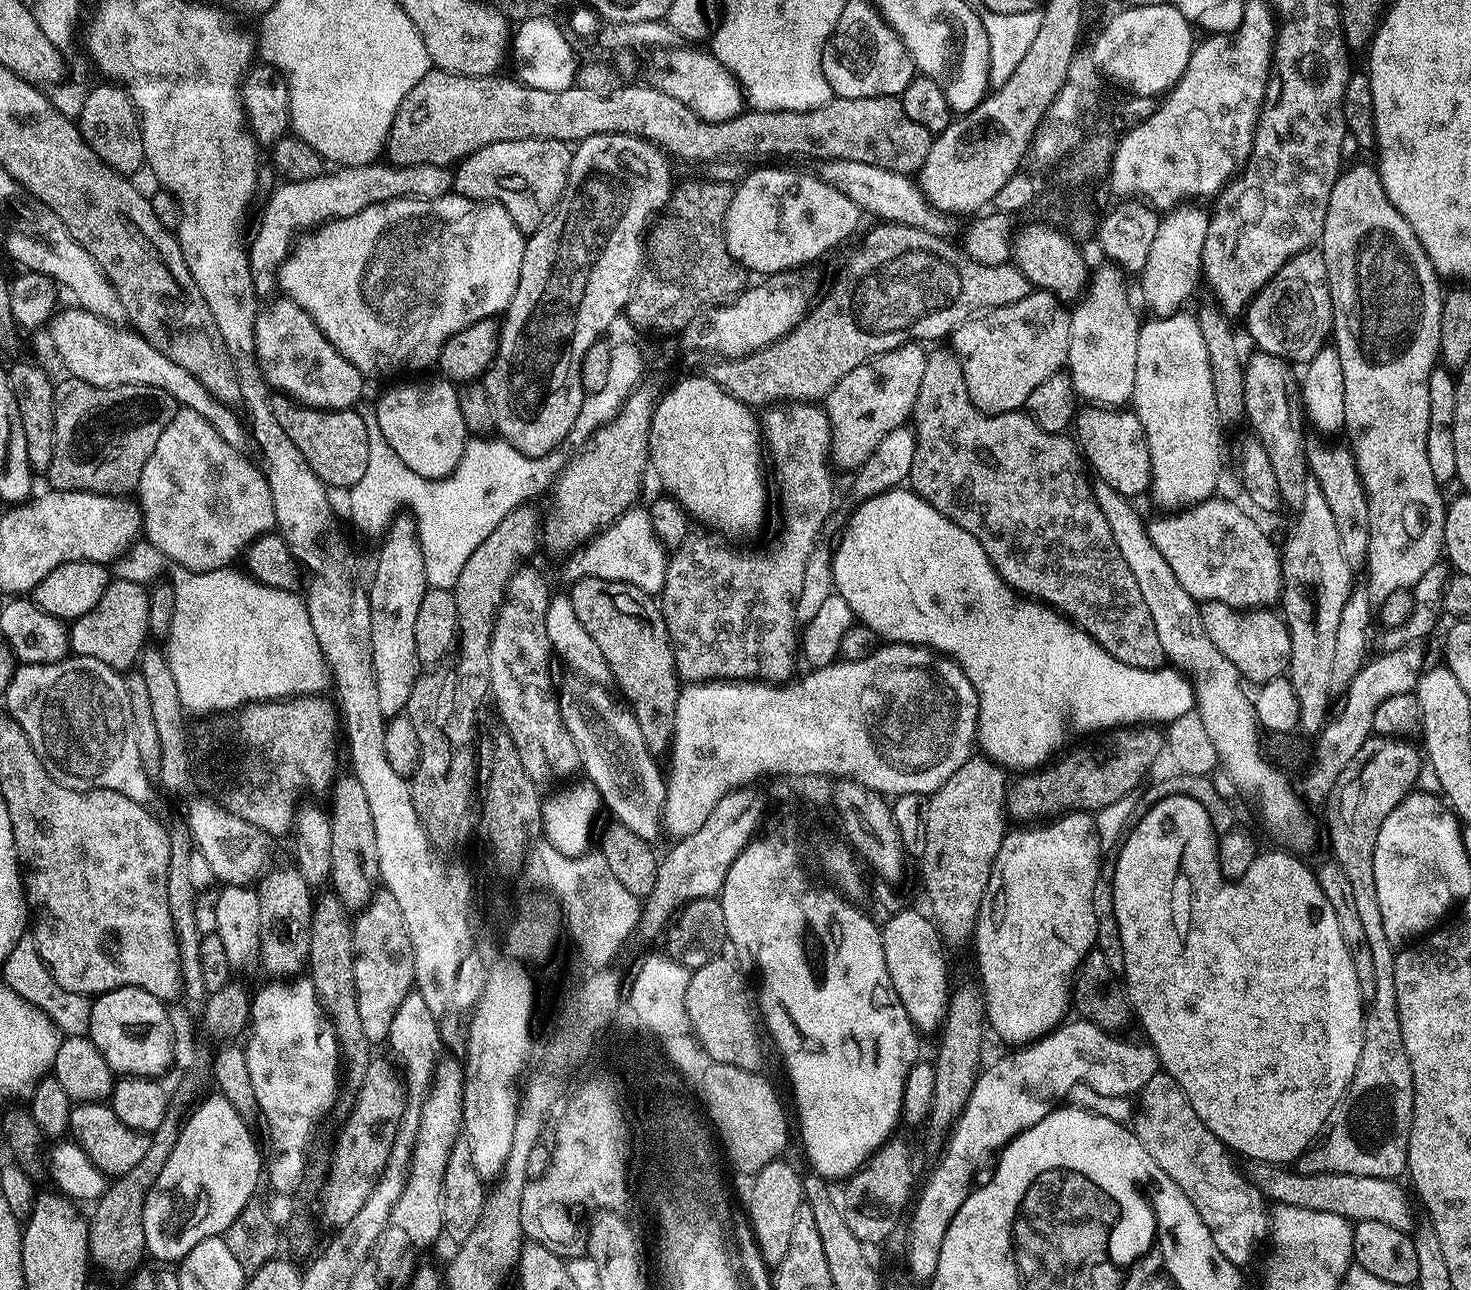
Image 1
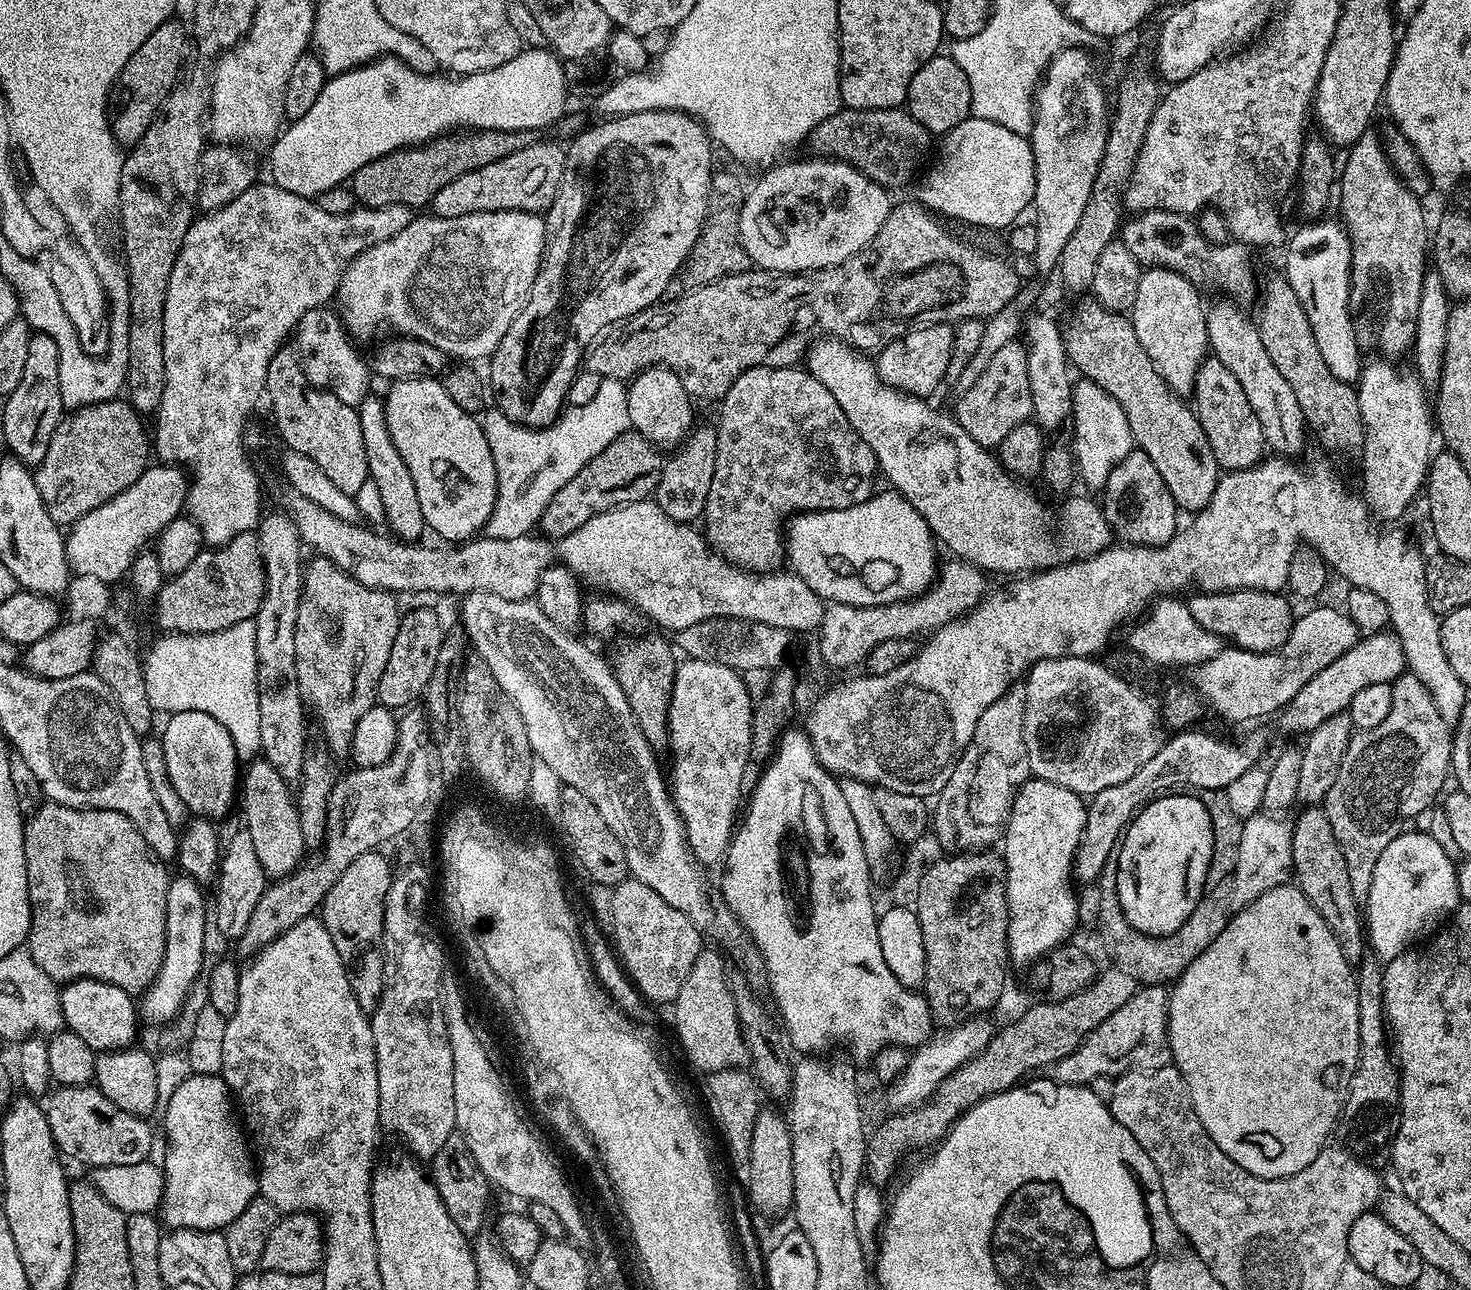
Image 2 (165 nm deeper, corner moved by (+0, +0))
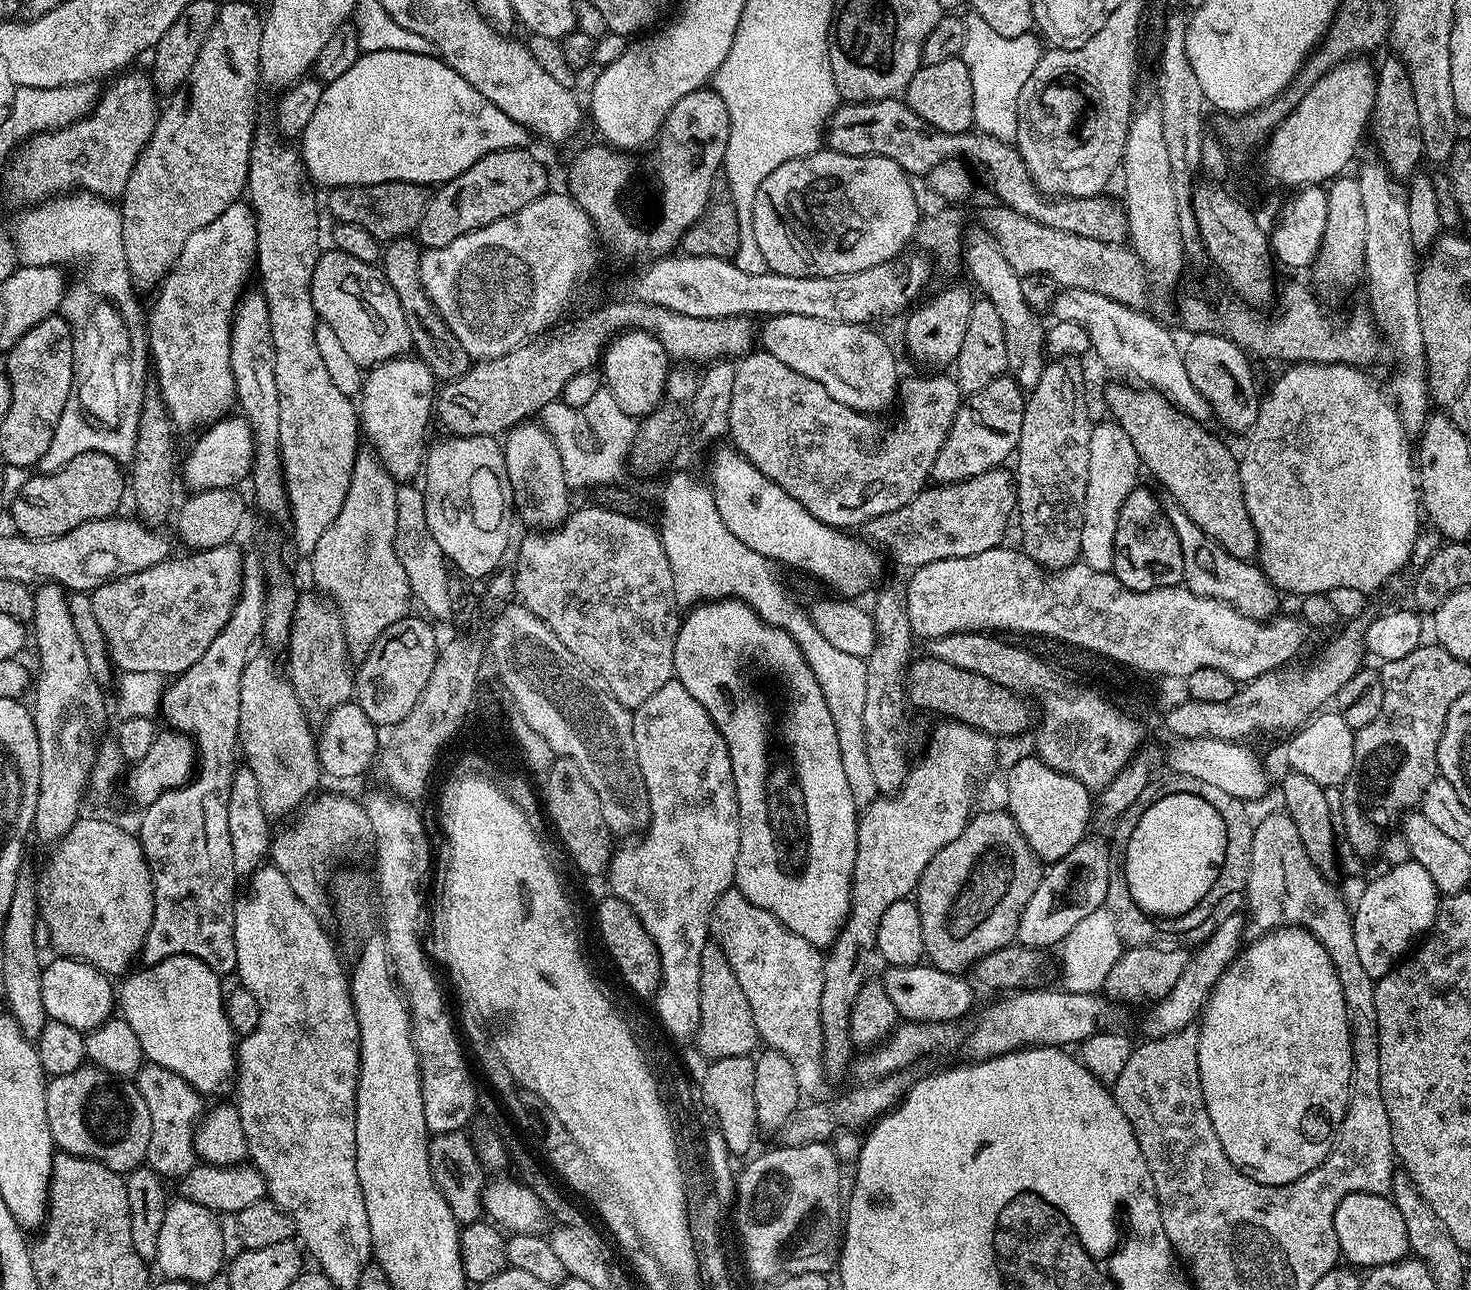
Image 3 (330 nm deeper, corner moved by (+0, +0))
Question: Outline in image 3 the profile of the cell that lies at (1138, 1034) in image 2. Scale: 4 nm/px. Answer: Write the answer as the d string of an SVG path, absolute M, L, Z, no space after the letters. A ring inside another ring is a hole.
M1243 915L1228 916L1217 928L1213 927L1208 933L1208 939L1189 955L1178 982L1174 982L1174 990L1170 990L1170 994L1166 994L1151 1005L1152 1013L1144 1020L1145 1033L1143 1035L1157 1040L1189 1027L1203 1011L1208 994L1216 985L1220 975L1241 951L1240 939L1245 939L1245 936L1246 920Z

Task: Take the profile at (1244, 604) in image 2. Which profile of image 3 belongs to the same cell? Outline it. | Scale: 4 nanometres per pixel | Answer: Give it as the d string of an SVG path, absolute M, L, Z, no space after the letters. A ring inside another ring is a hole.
M1168 498L1163 501L1164 513L1168 515L1170 526L1174 526L1174 534L1178 534L1178 542L1182 546L1184 559L1184 584L1194 594L1214 598L1218 602L1226 602L1238 614L1255 620L1271 620L1277 615L1276 607L1282 599L1275 584L1268 579L1263 568L1255 563L1234 558L1234 554L1226 554L1214 538L1210 538L1178 506L1178 502Z

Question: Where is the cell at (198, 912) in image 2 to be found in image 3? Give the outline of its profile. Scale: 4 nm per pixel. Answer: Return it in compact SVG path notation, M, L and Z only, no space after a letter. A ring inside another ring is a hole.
M171 956L141 969L123 977L118 1012L138 1034L145 1061L180 1075L205 1097L218 1095L233 1083L238 1051L238 1037L226 1018L221 977L193 956Z

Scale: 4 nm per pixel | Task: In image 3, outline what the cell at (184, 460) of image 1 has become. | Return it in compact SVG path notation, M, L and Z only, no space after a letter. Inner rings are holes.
M237 202L222 210L210 226L194 230L172 271L164 277L155 293L156 305L146 316L146 335L154 376L160 379L158 394L162 398L171 422L177 429L197 428L214 424L233 411L236 391L230 366L232 317L245 291L248 275L253 275L256 258L256 214L247 203Z

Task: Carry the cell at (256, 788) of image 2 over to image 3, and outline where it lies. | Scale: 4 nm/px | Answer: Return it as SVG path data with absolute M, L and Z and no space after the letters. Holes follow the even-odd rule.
M253 655L248 661L246 670L242 670L242 690L238 706L238 726L240 738L239 751L243 763L254 770L254 778L258 781L258 791L262 793L262 810L270 818L276 816L291 817L293 813L304 807L306 801L317 791L316 783L322 777L320 759L316 756L317 737L313 725L309 724L308 716L302 710L298 698L292 689L292 681L276 665L272 656Z

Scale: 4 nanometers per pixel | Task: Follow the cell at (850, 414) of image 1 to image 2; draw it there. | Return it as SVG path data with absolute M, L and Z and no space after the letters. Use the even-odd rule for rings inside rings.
M922 324L897 340L891 340L885 348L880 349L874 360L882 382L897 388L899 392L907 392L909 396L931 397L937 391L932 380L943 385L948 376L954 346L952 329L953 325L950 324Z

